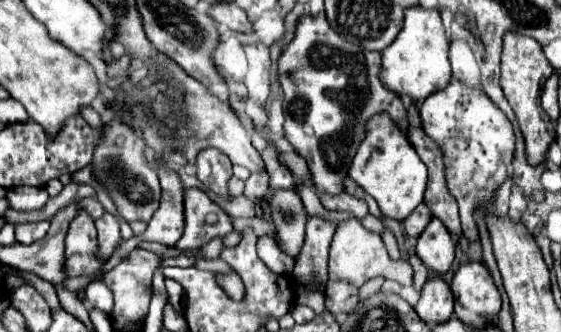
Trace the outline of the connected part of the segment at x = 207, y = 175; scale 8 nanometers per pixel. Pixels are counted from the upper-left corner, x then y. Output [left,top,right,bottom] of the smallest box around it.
[196,148,232,198]

